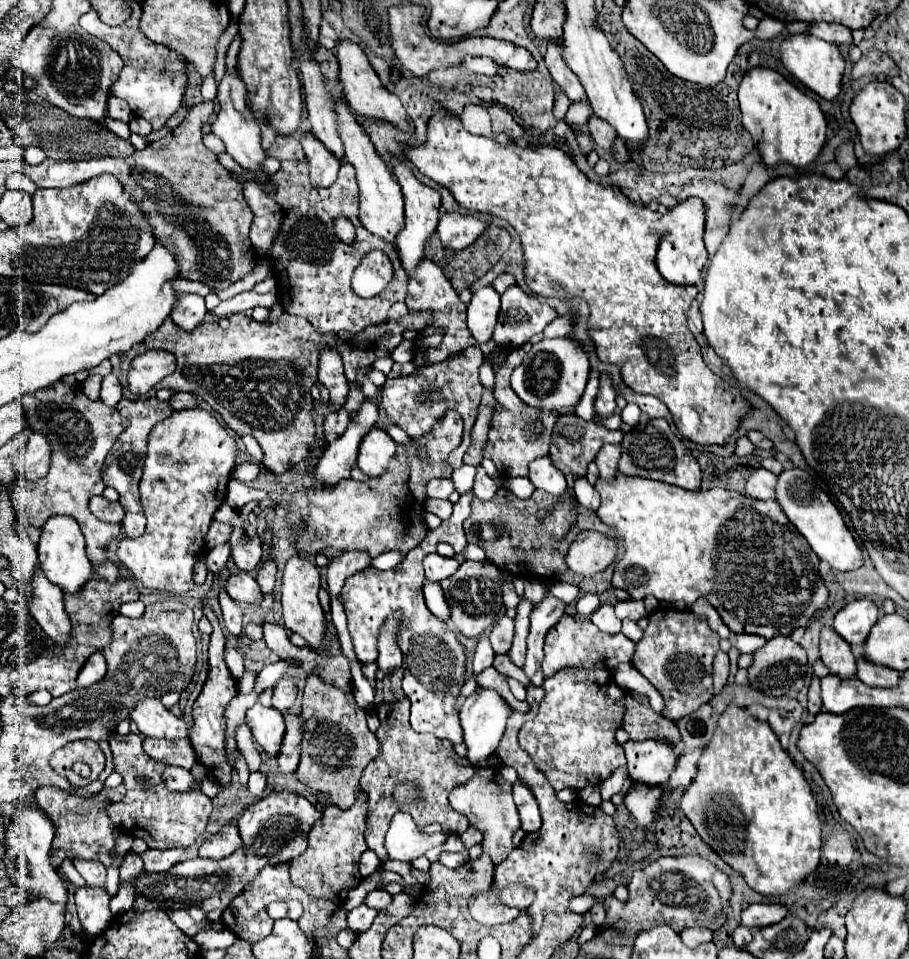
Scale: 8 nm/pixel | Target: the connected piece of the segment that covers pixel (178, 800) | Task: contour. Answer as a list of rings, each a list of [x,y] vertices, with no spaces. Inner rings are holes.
[[[110,732],[110,738],[108,738],[108,744],[112,748],[112,754],[114,754],[114,768],[118,774],[124,776],[124,786],[126,786],[126,796],[120,804],[120,818],[128,818],[128,824],[130,824],[130,818],[132,822],[138,822],[138,826],[134,828],[118,828],[122,832],[140,832],[144,838],[150,838],[152,842],[156,842],[158,846],[152,846],[152,848],[158,848],[158,850],[168,850],[168,848],[178,848],[178,846],[190,846],[206,828],[208,824],[208,816],[212,812],[212,800],[206,798],[206,794],[202,792],[174,792],[174,790],[166,790],[166,784],[162,782],[162,770],[166,768],[166,764],[162,762],[154,762],[154,758],[146,756],[144,750],[142,750],[142,738],[134,732],[126,734],[126,736],[118,736],[118,732]]]

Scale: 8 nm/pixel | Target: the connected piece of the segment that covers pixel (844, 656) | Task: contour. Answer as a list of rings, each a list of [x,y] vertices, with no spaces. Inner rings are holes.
[[[824,628],[820,634],[820,658],[830,672],[842,680],[856,676],[856,656],[846,640],[842,640],[832,628]]]

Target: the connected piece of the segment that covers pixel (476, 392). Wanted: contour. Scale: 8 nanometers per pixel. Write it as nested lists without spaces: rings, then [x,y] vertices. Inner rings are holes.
[[[472,346],[472,348],[466,348],[464,352],[460,352],[456,356],[450,356],[444,362],[418,368],[410,376],[388,378],[380,390],[382,406],[386,410],[388,420],[392,424],[400,426],[402,430],[406,430],[408,436],[414,440],[430,434],[430,430],[440,422],[440,418],[442,418],[442,414],[446,414],[446,410],[456,410],[458,414],[462,414],[464,438],[462,438],[460,446],[456,450],[452,450],[448,456],[448,464],[454,470],[458,470],[464,464],[462,456],[466,454],[466,450],[470,446],[470,432],[472,432],[472,426],[476,422],[480,396],[484,392],[484,388],[478,380],[478,368],[482,366],[482,362],[484,362],[482,350],[478,346]]]

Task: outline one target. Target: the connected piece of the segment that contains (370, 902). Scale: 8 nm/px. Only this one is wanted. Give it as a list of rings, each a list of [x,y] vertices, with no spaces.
[[[372,890],[372,892],[366,894],[364,904],[370,906],[370,908],[374,908],[374,910],[382,910],[382,908],[386,908],[390,904],[390,900],[392,900],[392,896],[388,892],[384,892],[384,890]]]

